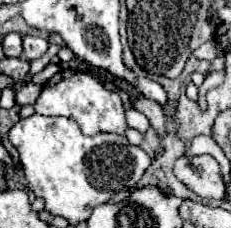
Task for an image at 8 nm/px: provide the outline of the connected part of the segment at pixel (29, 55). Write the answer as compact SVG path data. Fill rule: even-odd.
M25 35L23 37L23 57L27 61L39 59L49 49L49 41L39 35Z

